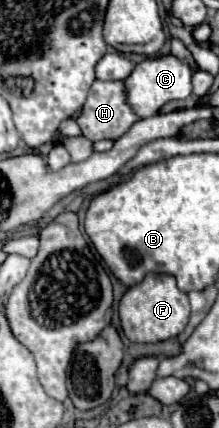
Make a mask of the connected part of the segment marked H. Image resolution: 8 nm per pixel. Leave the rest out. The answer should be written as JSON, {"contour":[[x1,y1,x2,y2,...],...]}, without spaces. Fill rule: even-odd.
{"contour":[[96,80,88,92,88,100,76,118,82,134,90,140,118,140,140,118,126,104,122,82]]}

